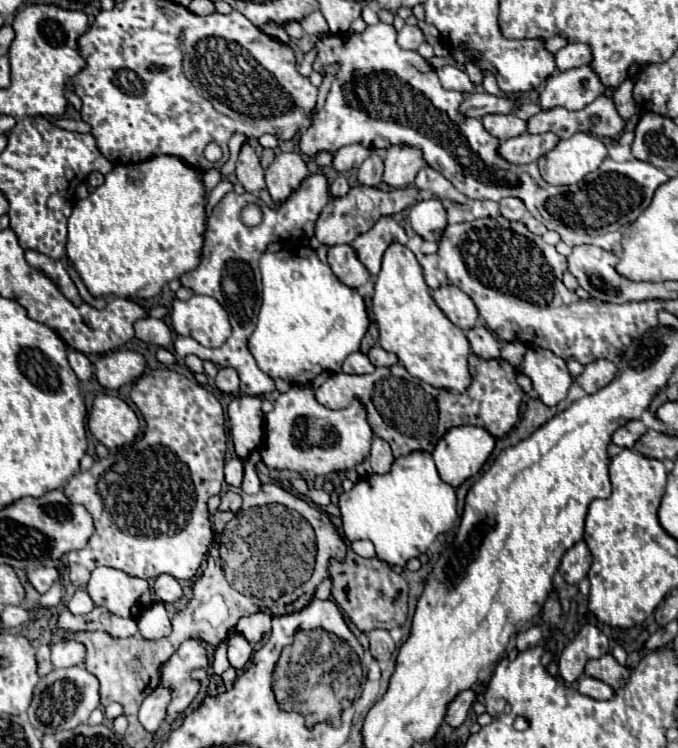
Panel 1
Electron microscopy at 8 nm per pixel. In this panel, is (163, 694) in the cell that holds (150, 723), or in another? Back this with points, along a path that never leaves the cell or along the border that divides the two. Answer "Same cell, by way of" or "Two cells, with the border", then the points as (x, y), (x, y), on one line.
Same cell, by way of (157, 709)

